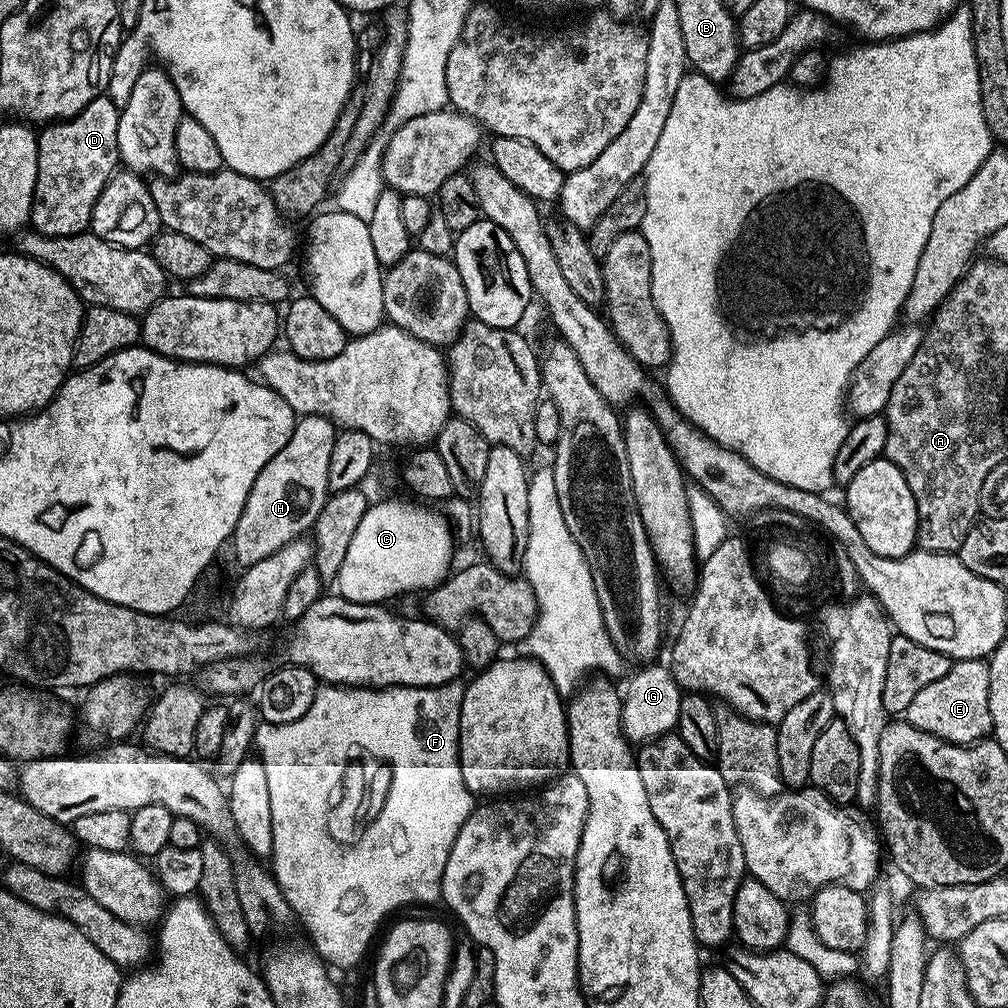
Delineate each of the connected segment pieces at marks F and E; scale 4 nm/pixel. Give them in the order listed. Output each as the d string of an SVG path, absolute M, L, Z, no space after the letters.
M460 682L444 684L441 688L353 688L351 686L329 684L317 687L314 702L310 702L310 710L306 710L306 714L302 714L302 718L298 718L289 724L261 723L257 727L254 748L258 753L258 759L264 763L266 783L270 786L270 818L274 826L274 846L272 847L270 863L276 867L274 869L276 883L280 885L285 898L288 899L288 904L292 908L295 919L297 921L301 920L308 927L308 932L312 935L313 945L311 944L311 947L316 955L333 969L354 967L363 958L364 951L367 950L368 943L371 942L372 935L376 932L376 927L395 908L404 908L407 904L432 904L435 900L439 901L441 899L440 883L442 882L442 874L446 870L446 858L450 858L450 850L454 846L454 838L458 838L458 830L464 825L466 818L472 813L474 807L474 801L472 801L474 800L474 793L462 782L462 770L460 769L460 715L462 714L464 689L465 685L463 683L460 684Z
M957 660L951 670L938 682L930 682L910 702L906 713L907 723L918 730L929 732L939 740L965 746L977 743L991 733L990 670L988 660Z

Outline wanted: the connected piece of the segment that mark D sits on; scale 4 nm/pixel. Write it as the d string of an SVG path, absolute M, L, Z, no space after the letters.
M106 94L94 98L69 120L52 122L36 141L38 178L32 199L31 227L44 236L77 236L92 222L94 202L121 163L118 150L120 109Z

